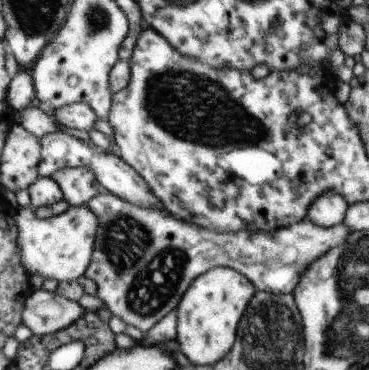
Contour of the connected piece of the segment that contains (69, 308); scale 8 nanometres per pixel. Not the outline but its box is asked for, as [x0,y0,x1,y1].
[24,290,87,335]

